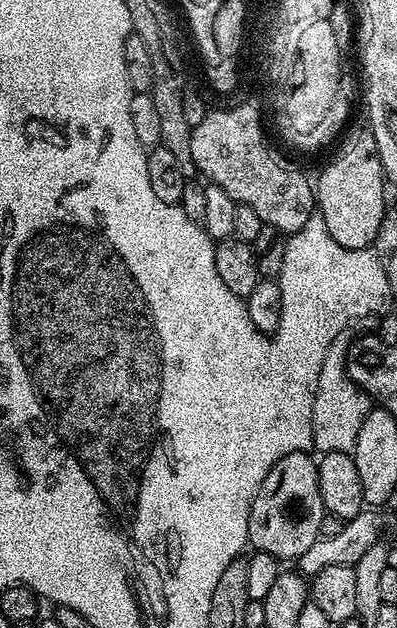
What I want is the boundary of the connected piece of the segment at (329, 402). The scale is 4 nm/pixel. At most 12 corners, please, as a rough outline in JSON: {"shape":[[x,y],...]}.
{"shape":[[350,338],[329,345],[312,448],[351,453],[372,398],[348,377]]}

